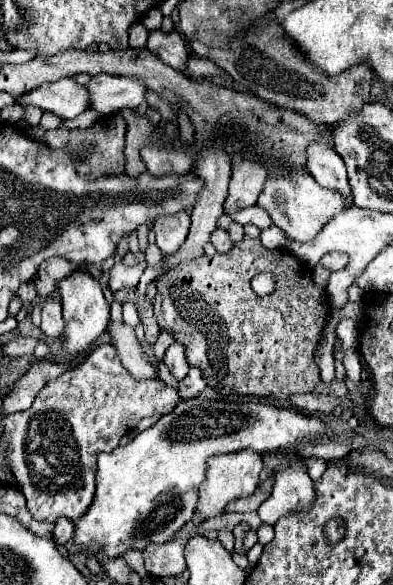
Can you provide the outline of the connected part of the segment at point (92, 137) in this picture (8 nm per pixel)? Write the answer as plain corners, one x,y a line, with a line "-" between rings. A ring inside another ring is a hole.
119,114
105,116
89,130
73,130
69,144
65,146
65,150
71,152
73,160
75,156
79,156
79,142
91,144
90,147
93,148
88,159
84,157
82,161
75,162
79,174
98,178
105,174
121,174
125,170
125,156
123,156
125,120
123,116

